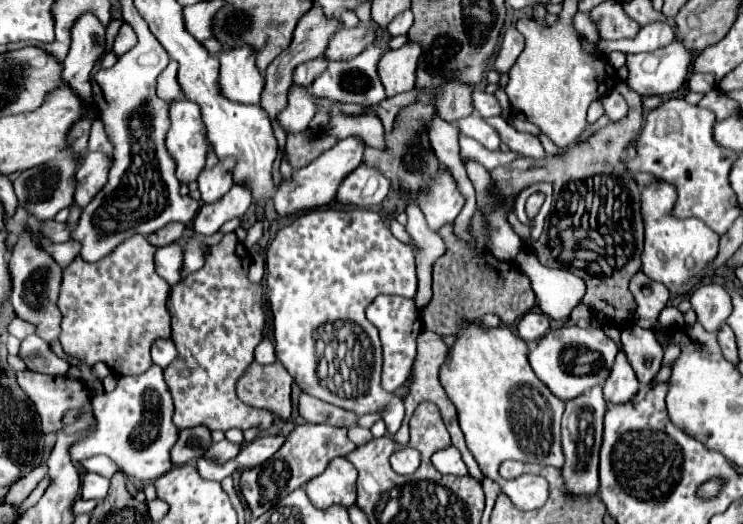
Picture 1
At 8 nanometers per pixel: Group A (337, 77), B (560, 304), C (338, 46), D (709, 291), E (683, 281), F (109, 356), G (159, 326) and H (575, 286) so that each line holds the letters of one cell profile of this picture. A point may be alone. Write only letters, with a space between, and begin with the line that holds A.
A
B H
C
D
E
F G

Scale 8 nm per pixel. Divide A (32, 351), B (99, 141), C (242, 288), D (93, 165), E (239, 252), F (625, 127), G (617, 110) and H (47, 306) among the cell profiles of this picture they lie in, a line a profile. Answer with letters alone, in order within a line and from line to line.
A
B
C E
D
F
G
H

